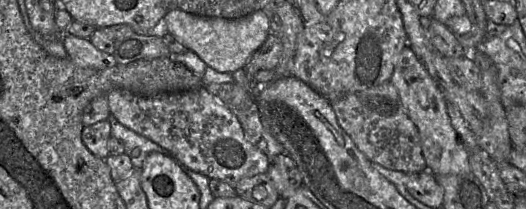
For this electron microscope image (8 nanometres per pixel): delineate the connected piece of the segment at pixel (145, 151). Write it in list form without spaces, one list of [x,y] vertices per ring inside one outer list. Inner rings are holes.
[[[110,116],[108,121],[111,126],[111,136],[123,141],[124,154],[130,158],[133,168],[141,169],[146,157],[154,152],[170,156],[167,150],[122,125],[114,117]]]

